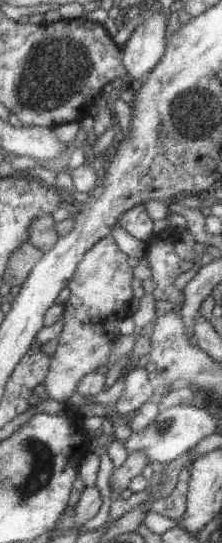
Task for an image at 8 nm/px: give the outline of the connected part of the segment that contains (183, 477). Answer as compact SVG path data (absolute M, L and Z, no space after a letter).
M182 467L177 474L177 482L172 492L165 498L154 499L150 502L149 510L178 521L186 509L189 475L189 471Z

